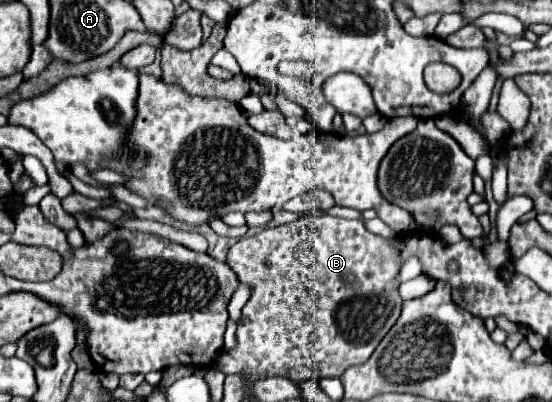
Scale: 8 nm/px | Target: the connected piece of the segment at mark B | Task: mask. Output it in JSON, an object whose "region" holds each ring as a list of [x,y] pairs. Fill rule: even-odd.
{"region":[[[306,214],[290,224],[266,228],[250,238],[240,238],[230,246],[226,262],[252,292],[242,308],[242,320],[238,322],[238,346],[232,352],[224,350],[214,368],[224,374],[238,374],[248,382],[268,376],[284,376],[294,382],[338,378],[348,366],[362,364],[372,356],[374,348],[400,314],[396,282],[398,240],[396,236],[380,238],[370,234],[360,220]]]}

